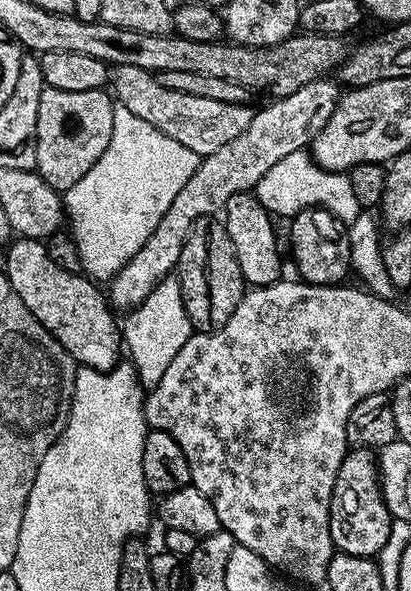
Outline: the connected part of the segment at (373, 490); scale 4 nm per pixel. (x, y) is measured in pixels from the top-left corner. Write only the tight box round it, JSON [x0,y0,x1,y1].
[330,448,391,558]

